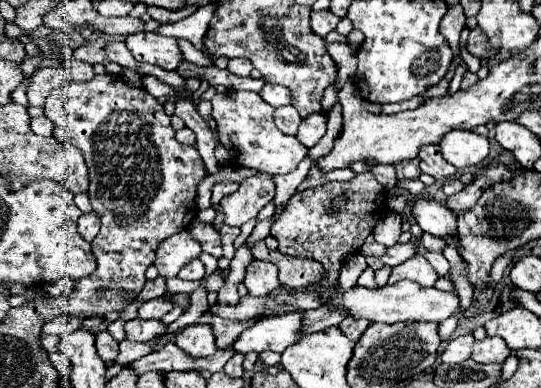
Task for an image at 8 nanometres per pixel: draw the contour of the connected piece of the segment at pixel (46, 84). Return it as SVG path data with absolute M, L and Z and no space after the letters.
M39 68L33 78L31 78L31 86L27 90L27 98L29 98L29 106L43 106L45 98L49 96L49 92L57 88L57 84L51 84L51 68Z

